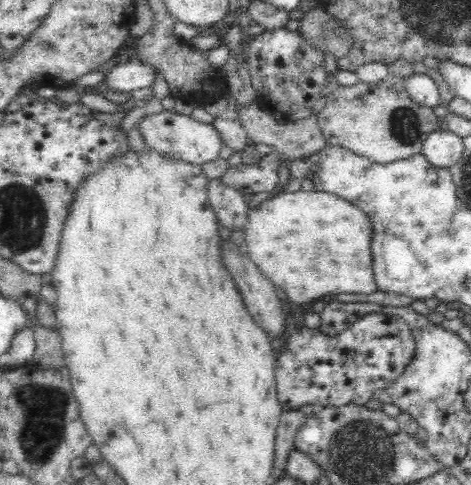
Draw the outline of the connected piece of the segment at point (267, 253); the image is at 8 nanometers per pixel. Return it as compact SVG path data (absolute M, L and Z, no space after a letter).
M310 190L305 192L285 191L271 195L259 206L249 209L247 222L242 226L236 238L241 243L246 255L261 269L277 288L285 290L288 300L293 304L305 304L317 301L327 294L371 294L375 292L369 243L372 226L369 219L342 198L328 192Z

